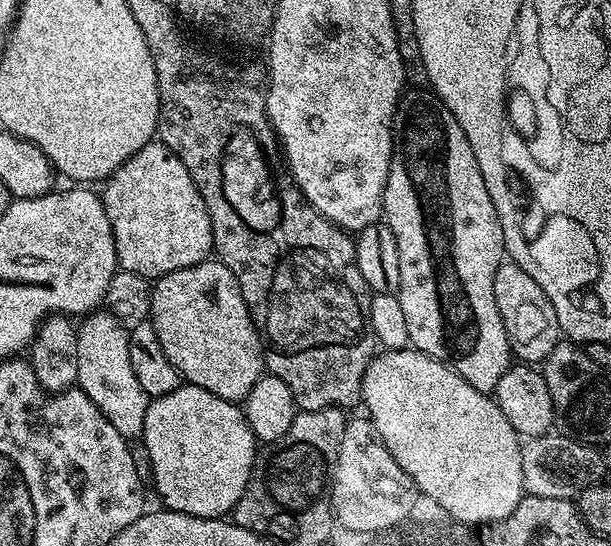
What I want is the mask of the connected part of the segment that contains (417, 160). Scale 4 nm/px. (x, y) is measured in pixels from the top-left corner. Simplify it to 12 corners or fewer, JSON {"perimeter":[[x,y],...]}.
{"perimeter":[[431,91],[396,110],[383,223],[408,343],[492,394],[496,204]]}

